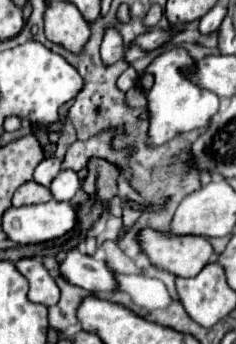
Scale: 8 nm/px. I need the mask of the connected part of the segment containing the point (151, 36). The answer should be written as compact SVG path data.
M152 28L152 30L144 32L142 36L138 36L136 46L144 48L144 50L156 50L156 48L160 48L164 42L172 40L172 36L174 36L174 30L160 30L160 28Z

